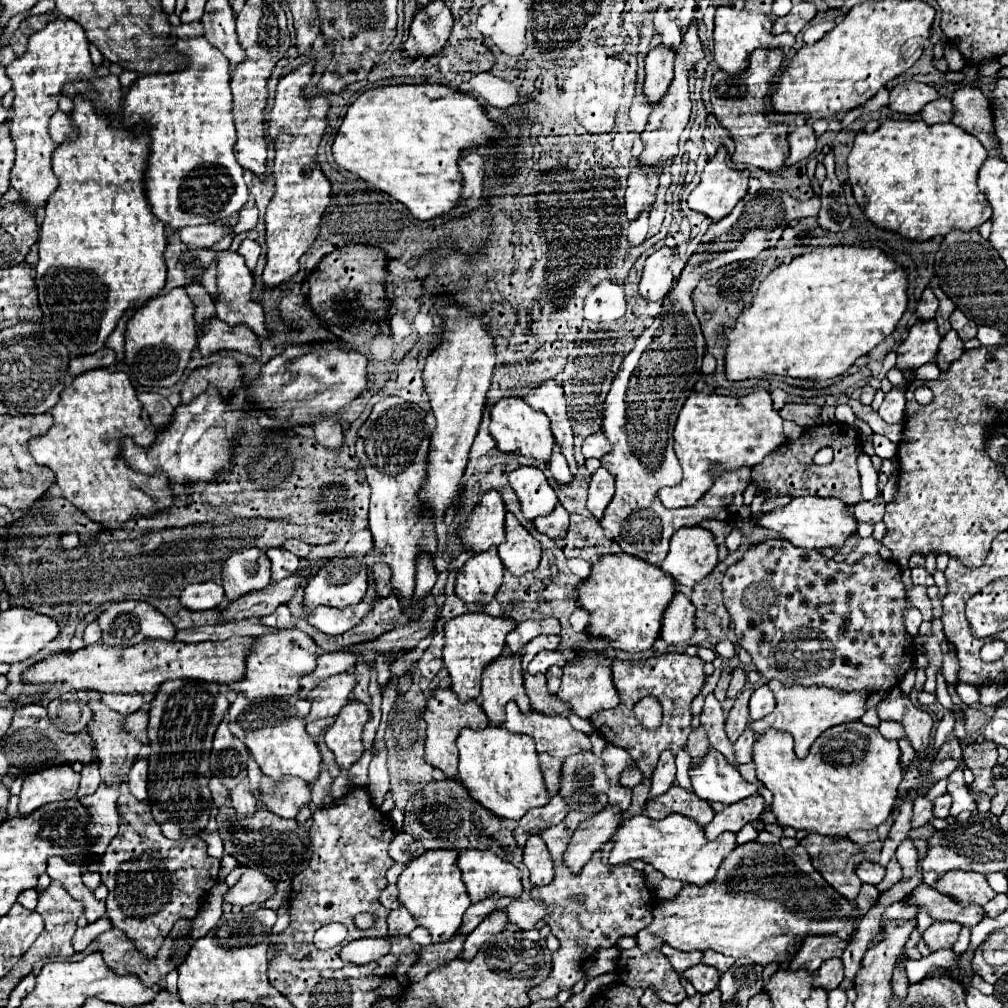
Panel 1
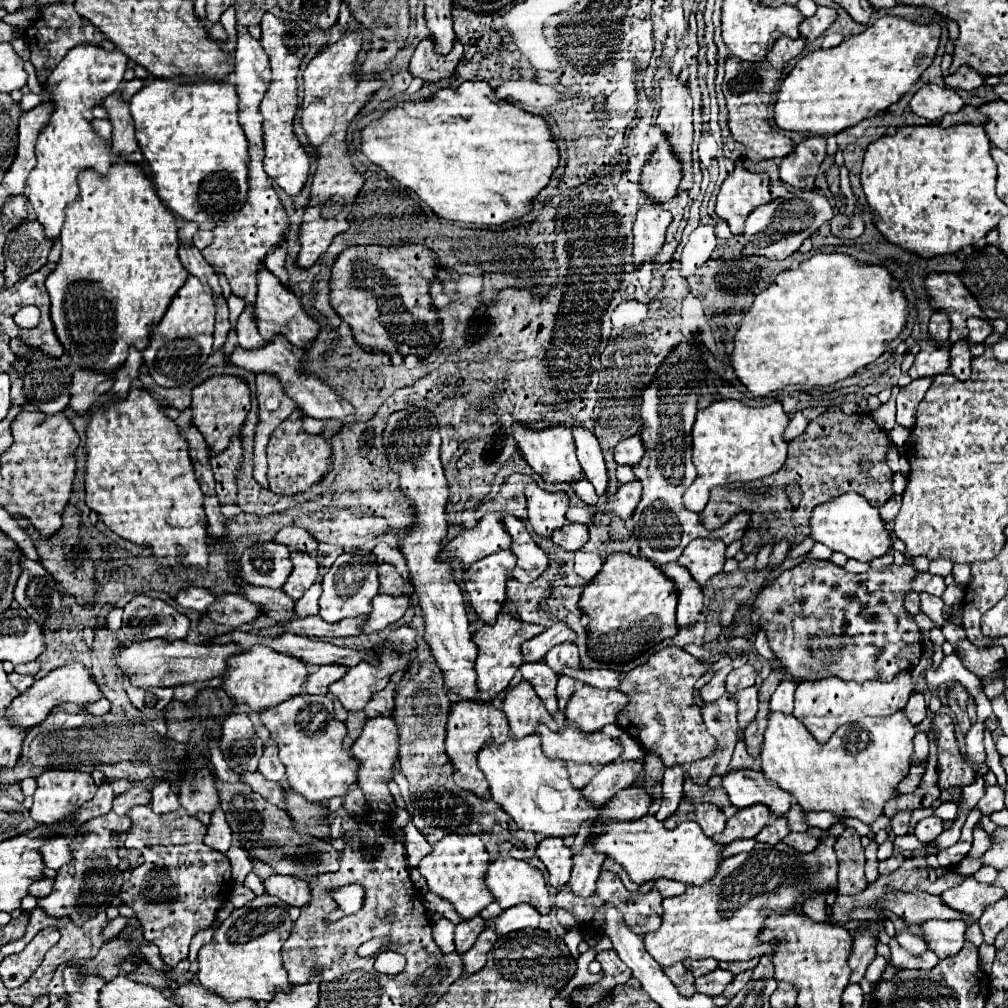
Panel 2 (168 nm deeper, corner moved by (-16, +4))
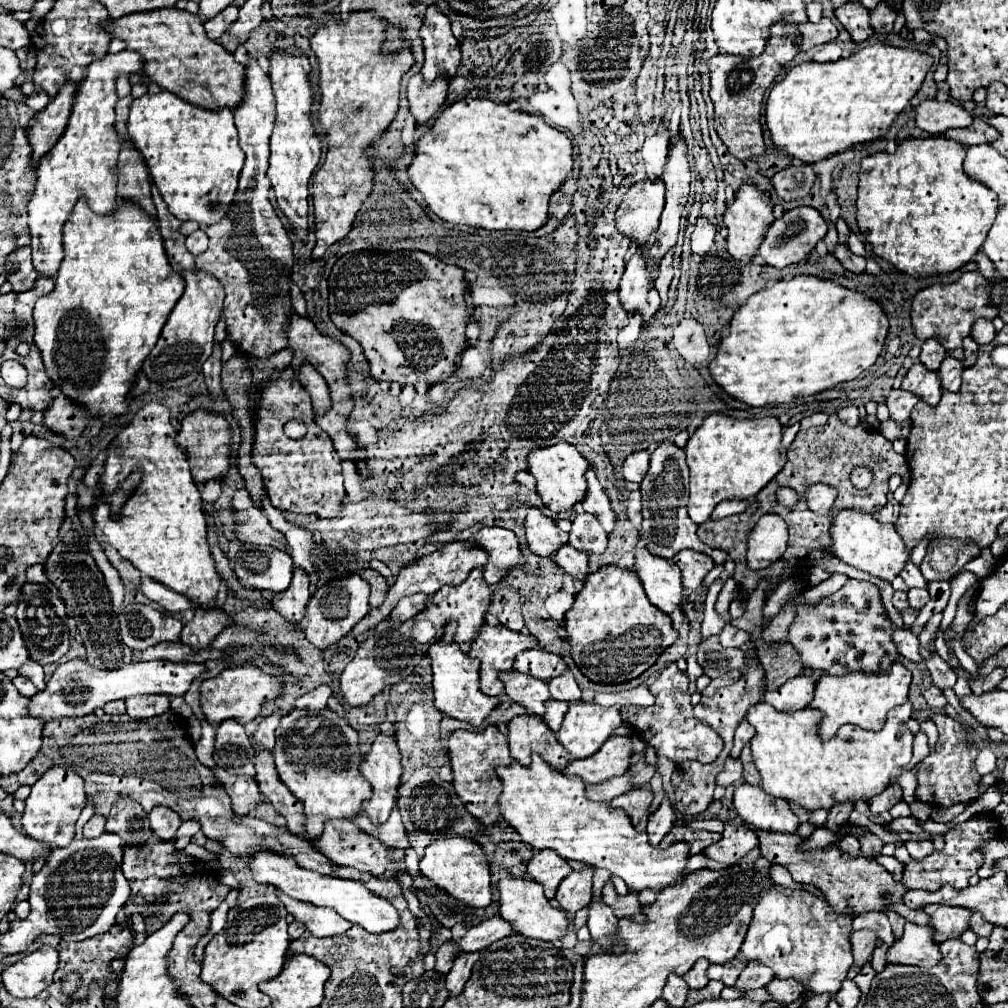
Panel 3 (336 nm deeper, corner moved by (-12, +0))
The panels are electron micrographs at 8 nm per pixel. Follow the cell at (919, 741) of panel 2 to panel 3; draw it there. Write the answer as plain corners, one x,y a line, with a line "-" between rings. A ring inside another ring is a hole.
916,767
912,771
898,771
894,773
894,777
898,777
898,785
904,789
904,801
908,805
912,805
916,801
914,797
914,789
916,789

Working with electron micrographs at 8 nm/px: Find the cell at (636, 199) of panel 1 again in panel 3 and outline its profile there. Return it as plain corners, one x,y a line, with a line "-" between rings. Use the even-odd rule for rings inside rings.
636,249
632,259
626,265
624,277
620,281
620,303
628,315
640,313
642,325
648,327
652,315
660,309
660,297
654,289
654,283
648,279
650,269
646,267
646,255
642,249

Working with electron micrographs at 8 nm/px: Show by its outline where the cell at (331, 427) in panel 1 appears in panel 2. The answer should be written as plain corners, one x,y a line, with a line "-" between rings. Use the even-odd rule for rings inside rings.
276,335
274,339
268,341
268,345
264,345
264,349
240,349
240,345
234,347
234,351
228,355
228,361
238,365
238,367
244,367
244,369
250,369
254,373
276,373
278,381
282,383
284,387
284,393
296,401
296,405
302,409
304,415
310,415
310,417
316,417
316,419
334,419
334,421
340,421
344,423
344,419
348,415
354,415
354,407
350,403
346,403
344,399
340,399
326,383
322,383
320,379
316,377
308,377
302,373
300,369
300,359
302,359
304,351
294,347
292,343
288,343
284,337

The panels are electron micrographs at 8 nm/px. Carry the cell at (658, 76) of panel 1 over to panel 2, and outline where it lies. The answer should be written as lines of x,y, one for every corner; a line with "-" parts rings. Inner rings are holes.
670,69
660,79
660,111
656,123
668,135
672,149
682,161
684,179
678,191
692,187
692,97
690,89

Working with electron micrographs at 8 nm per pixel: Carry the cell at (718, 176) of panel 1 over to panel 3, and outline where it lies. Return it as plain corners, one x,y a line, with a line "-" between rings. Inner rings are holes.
742,185
740,187
734,203
724,213
724,225
728,229
726,249
736,261
740,261
744,265
748,265
752,261
752,257
756,255
756,251
760,247
760,241
764,241
764,231
768,231
768,225
772,225
772,221
774,221
772,209
774,209
774,203
768,193
758,191
756,185

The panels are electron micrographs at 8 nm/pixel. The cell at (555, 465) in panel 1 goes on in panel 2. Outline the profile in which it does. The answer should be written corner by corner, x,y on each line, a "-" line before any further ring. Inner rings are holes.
580,477
580,481
574,481
572,487
574,487
576,495
578,495
584,503
588,503
588,505
598,505
598,503
600,503
596,491
592,489
592,485
588,485
588,479
586,479
586,477

